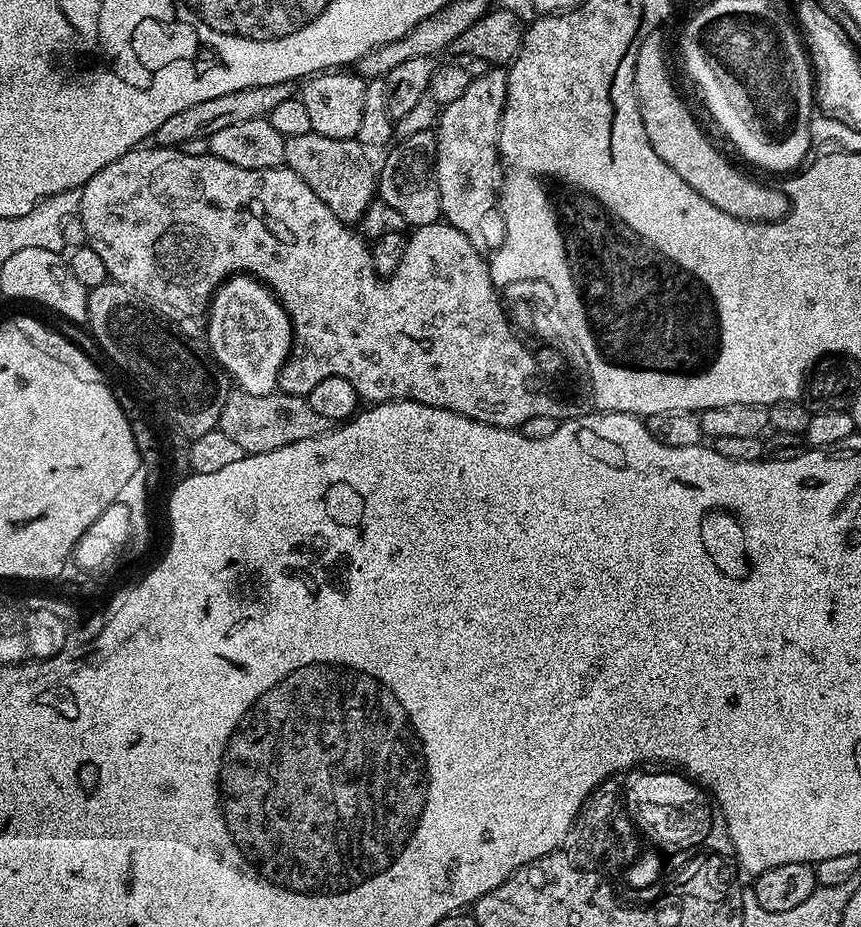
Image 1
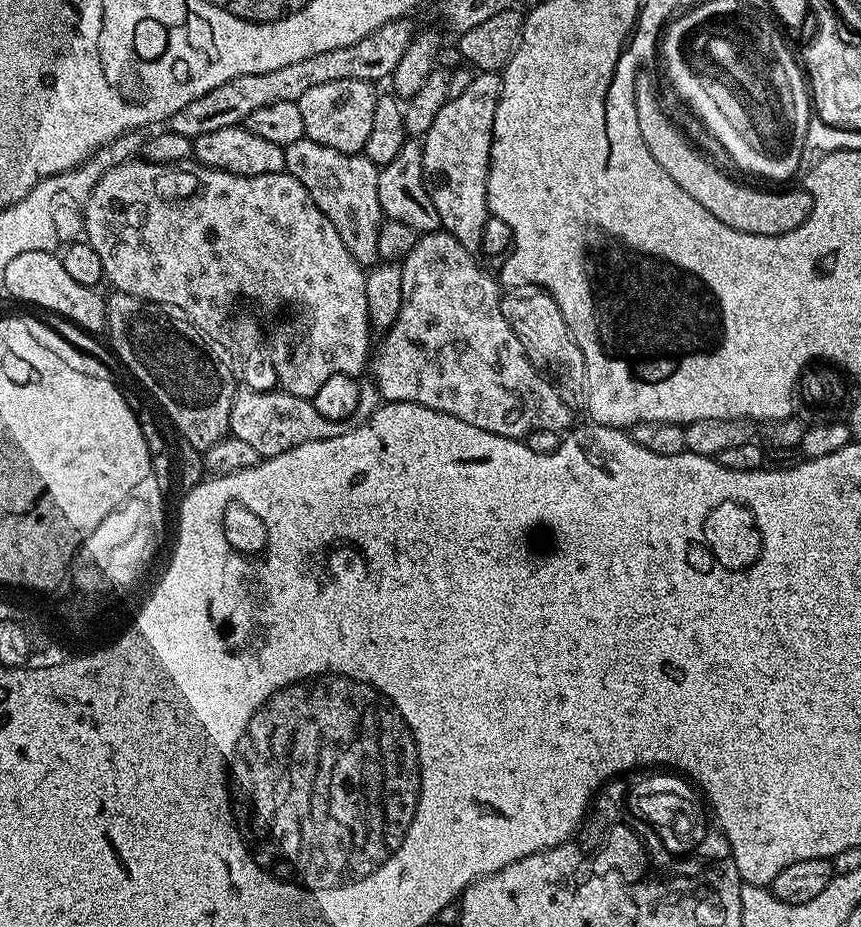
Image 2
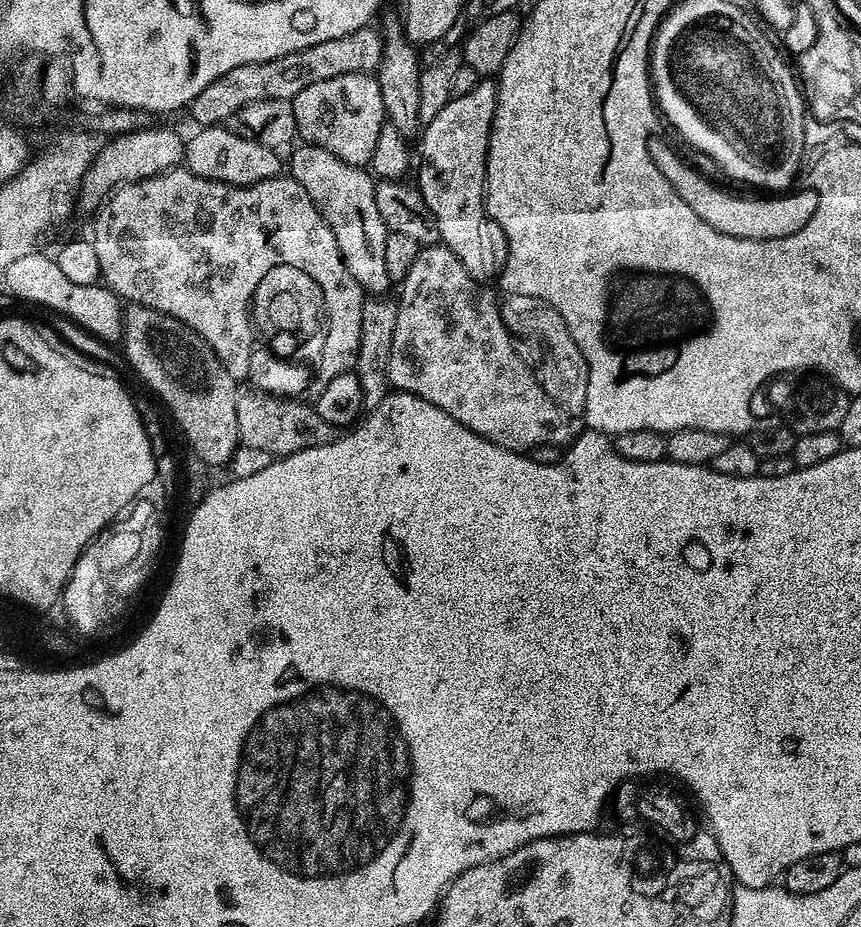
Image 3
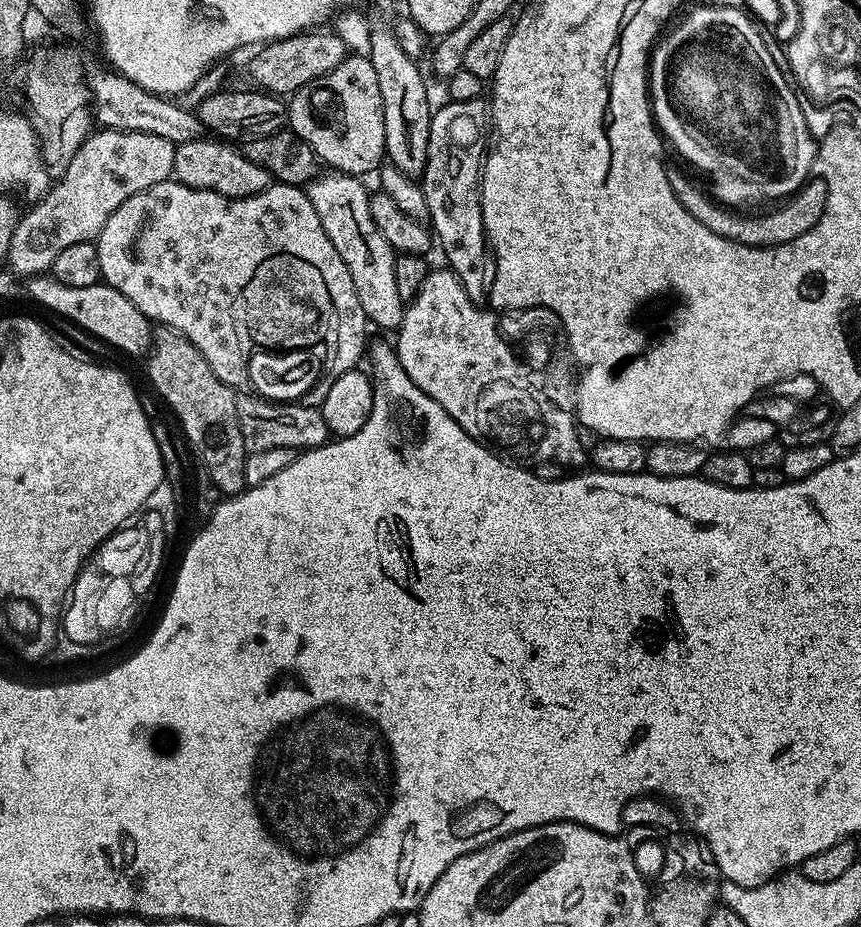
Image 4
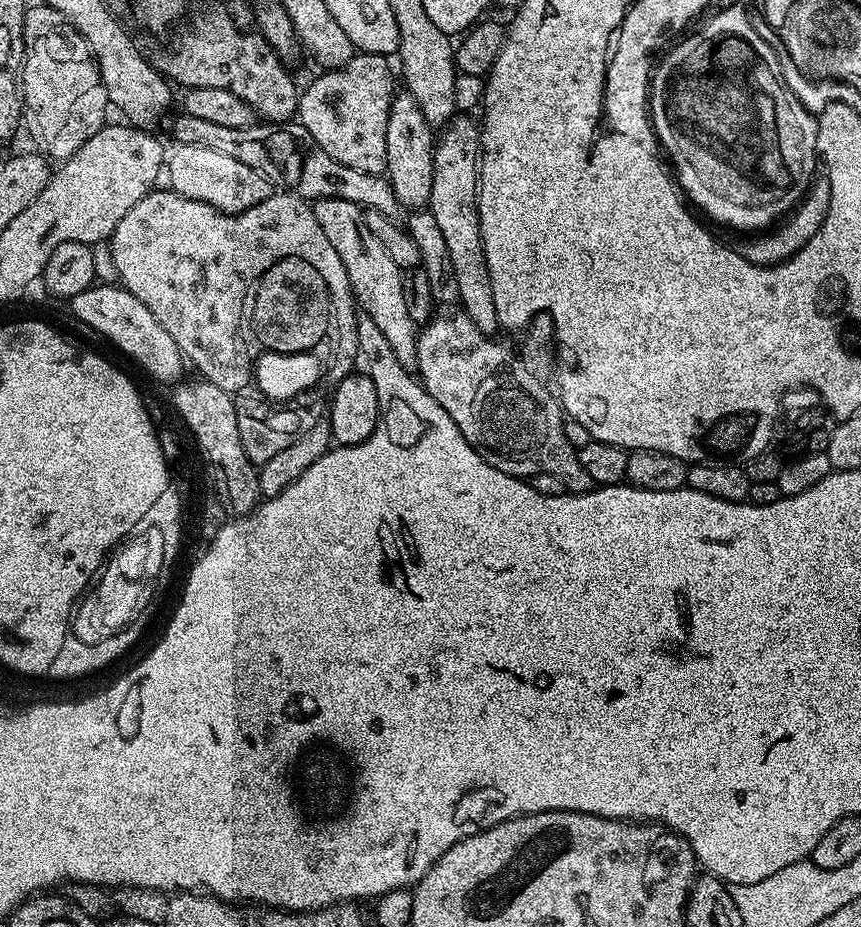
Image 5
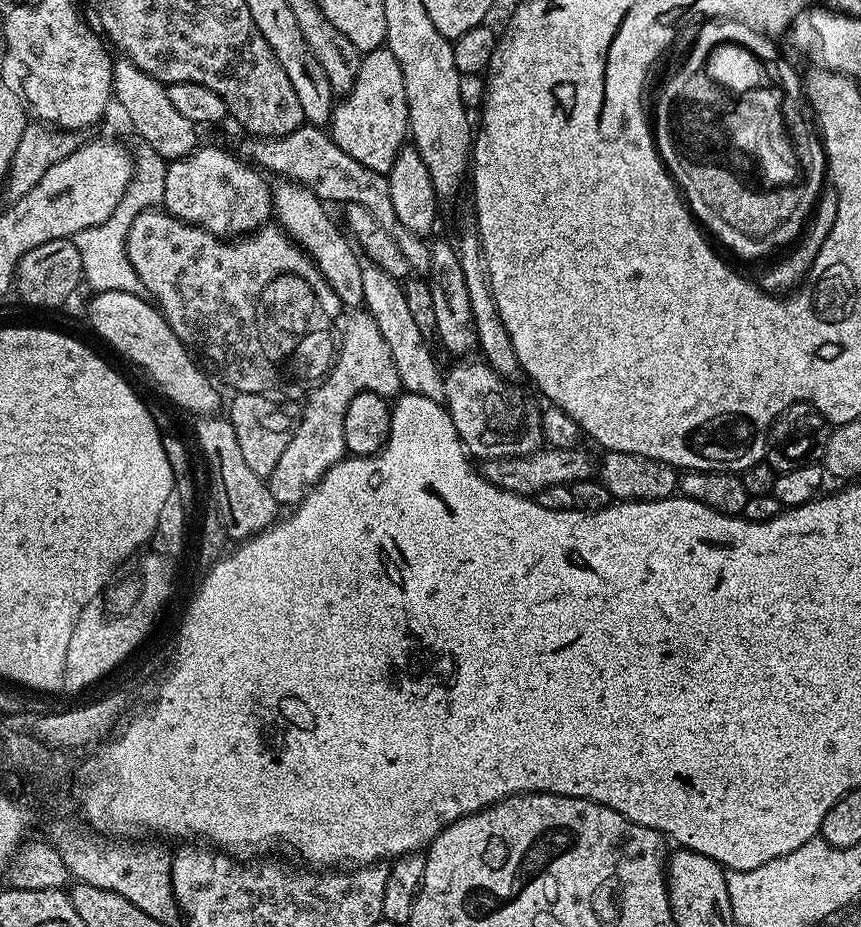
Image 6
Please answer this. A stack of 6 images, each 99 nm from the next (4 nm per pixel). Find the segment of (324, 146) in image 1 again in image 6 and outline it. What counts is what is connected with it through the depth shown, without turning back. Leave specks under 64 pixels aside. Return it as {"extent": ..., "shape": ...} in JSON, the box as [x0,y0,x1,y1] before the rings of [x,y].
{"extent":[363,262,444,401],"shape":[[[371,262],[365,263],[363,267],[363,307],[374,318],[374,322],[378,322],[378,330],[382,330],[386,346],[390,346],[390,358],[394,358],[394,370],[398,370],[401,389],[404,392],[422,394],[422,398],[443,401],[444,372],[432,357],[432,348],[428,345],[431,344],[429,337],[424,336],[422,330],[418,330],[418,325],[414,323],[401,281],[386,274],[386,270]]]}

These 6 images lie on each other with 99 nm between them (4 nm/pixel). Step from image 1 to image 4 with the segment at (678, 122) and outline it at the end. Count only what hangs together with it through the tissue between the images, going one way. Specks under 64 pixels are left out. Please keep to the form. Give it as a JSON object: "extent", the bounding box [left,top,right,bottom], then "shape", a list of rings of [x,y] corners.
{"extent":[668,170,828,248],"shape":[[[675,170],[669,171],[668,177],[670,178],[670,186],[674,192],[674,198],[678,200],[682,204],[682,210],[686,210],[690,218],[694,218],[694,222],[696,224],[700,224],[704,227],[704,231],[713,232],[714,234],[718,234],[722,238],[726,238],[730,242],[738,242],[742,246],[754,246],[755,248],[773,248],[774,246],[778,246],[779,244],[785,244],[786,242],[790,242],[794,238],[798,238],[798,234],[806,234],[806,230],[810,230],[813,226],[818,226],[818,218],[822,218],[822,214],[826,210],[826,198],[828,197],[828,187],[826,186],[826,182],[819,178],[809,179],[807,182],[801,184],[800,189],[796,191],[793,195],[787,197],[779,206],[773,207],[776,208],[773,212],[764,212],[761,216],[744,216],[748,214],[741,214],[739,211],[733,210],[731,207],[725,206],[719,202],[717,202],[707,191],[704,192],[699,188],[696,184],[691,184],[690,181],[687,180],[686,177],[683,176],[680,172],[675,172]]]}

